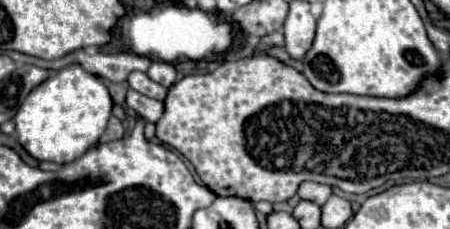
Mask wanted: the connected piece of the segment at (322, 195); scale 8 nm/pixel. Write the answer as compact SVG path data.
M304 181L298 187L298 197L300 199L308 199L308 201L312 201L316 205L324 205L330 195L332 195L332 189L330 189L330 185L324 185L324 183Z

